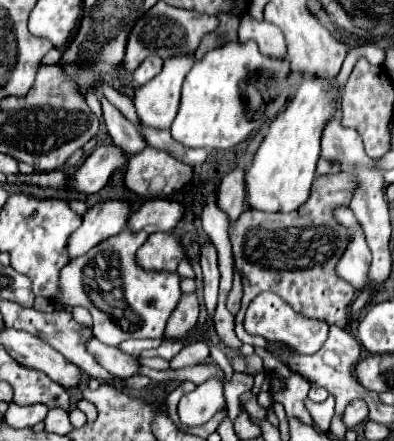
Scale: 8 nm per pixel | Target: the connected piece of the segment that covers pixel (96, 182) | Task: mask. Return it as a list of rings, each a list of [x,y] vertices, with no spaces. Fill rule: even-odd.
[[[112,143],[110,145],[98,145],[86,159],[84,163],[74,171],[74,175],[66,175],[64,171],[46,171],[46,173],[32,173],[30,183],[38,187],[52,187],[52,189],[68,189],[76,193],[98,193],[110,175],[126,165],[124,153],[116,149]]]

